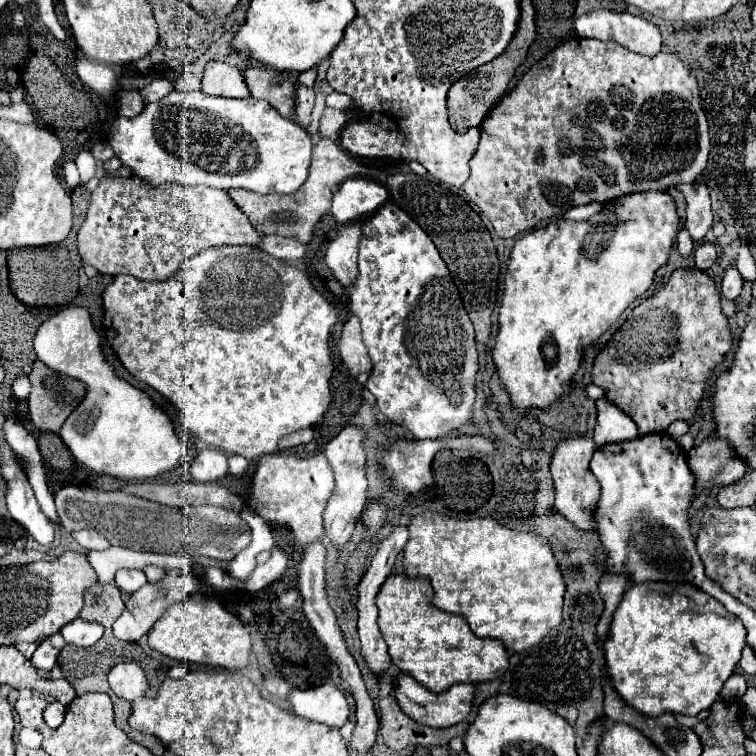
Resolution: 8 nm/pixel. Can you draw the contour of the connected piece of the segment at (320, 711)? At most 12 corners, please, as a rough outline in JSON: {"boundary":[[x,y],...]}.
{"boundary":[[334,684],[292,688],[292,714],[326,726],[348,720],[346,696]]}

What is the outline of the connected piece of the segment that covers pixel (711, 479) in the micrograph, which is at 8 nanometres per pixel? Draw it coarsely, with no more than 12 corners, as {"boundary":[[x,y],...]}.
{"boundary":[[714,434],[688,452],[694,498],[740,480],[746,464]]}

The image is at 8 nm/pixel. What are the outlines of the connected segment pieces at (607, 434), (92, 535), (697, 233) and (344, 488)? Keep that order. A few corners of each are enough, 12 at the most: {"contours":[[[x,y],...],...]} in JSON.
{"contours":[[[596,400],[596,446],[638,436],[634,420],[610,400]],[[89,528],[72,536],[86,550],[108,550],[112,546],[102,534]],[[676,184],[686,228],[698,242],[714,222],[706,184]],[[348,424],[326,444],[336,490],[324,512],[334,548],[366,504],[366,430]]]}

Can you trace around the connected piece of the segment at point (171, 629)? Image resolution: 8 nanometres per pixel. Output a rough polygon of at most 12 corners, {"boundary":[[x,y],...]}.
{"boundary":[[186,598],[148,632],[168,658],[236,672],[248,628],[218,600]]}

